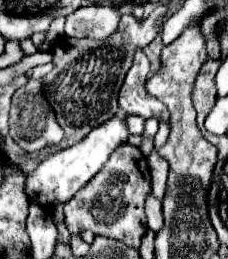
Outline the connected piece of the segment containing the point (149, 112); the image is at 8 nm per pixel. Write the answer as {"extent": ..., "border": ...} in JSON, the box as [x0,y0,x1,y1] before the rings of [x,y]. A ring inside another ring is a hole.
{"extent":[118,50,168,120],"border":[[[138,50],[134,54],[132,68],[128,70],[124,84],[120,88],[120,94],[118,94],[120,110],[124,114],[138,114],[142,118],[168,120],[166,106],[162,102],[158,102],[156,98],[152,98],[144,88],[148,70],[150,70],[150,60],[146,58],[146,54],[142,50]]]}

